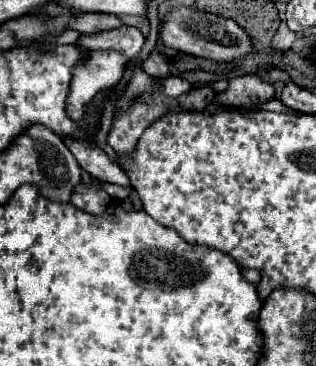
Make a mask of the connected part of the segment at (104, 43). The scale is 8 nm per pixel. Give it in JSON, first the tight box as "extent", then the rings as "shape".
{"extent":[79,27,145,59],"shape":[[[119,27],[113,31],[101,31],[93,35],[83,35],[79,39],[81,47],[91,47],[91,49],[105,49],[105,51],[117,51],[125,55],[127,59],[135,59],[135,55],[143,49],[145,45],[145,35],[137,27]]]}

